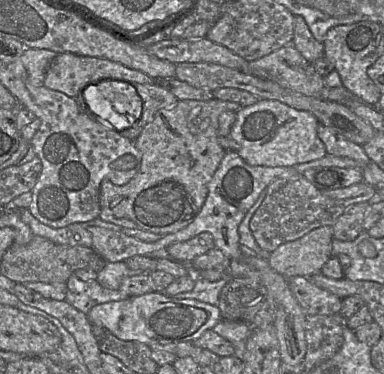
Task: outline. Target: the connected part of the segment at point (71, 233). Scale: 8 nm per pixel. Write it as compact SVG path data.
M28 209L19 210L19 214L21 220L31 228L34 235L44 237L59 245L92 247L92 228L124 230L124 227L103 221L99 217L88 222L52 228L37 220Z

